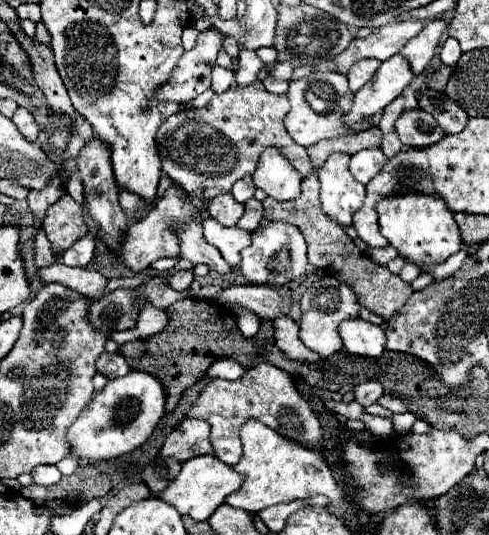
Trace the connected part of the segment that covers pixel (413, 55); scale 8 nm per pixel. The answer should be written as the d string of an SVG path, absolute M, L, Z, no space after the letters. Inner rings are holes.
M428 20L426 26L422 28L422 32L418 36L414 36L414 40L410 40L398 54L404 56L410 64L410 70L414 74L420 74L432 60L436 46L440 42L440 34L446 28L444 20Z

